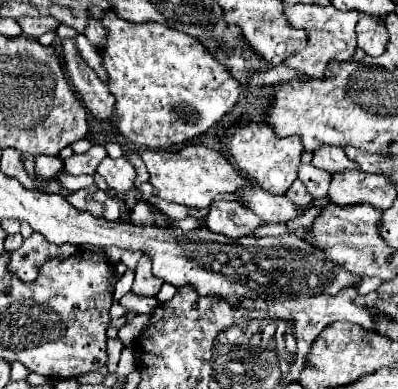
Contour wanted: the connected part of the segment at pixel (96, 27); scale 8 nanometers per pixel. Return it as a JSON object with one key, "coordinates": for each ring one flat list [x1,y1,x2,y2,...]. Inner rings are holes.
{"coordinates":[[89,19,83,35,85,35,85,37,89,39,89,43,99,51,99,43,103,43,103,35,107,35,107,31,103,31,103,25,101,25,97,19]]}

